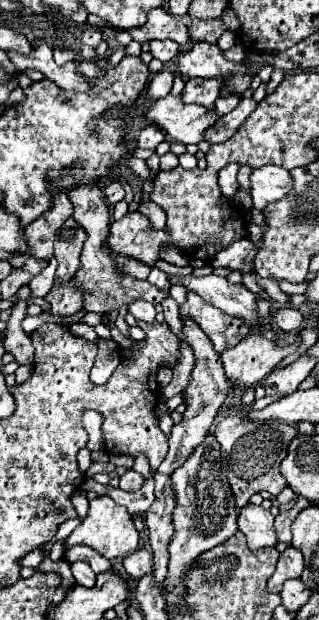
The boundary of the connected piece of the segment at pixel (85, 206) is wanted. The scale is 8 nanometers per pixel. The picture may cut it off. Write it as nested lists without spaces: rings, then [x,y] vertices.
[[[89,183],[89,185],[77,185],[67,191],[71,203],[73,203],[73,219],[87,231],[87,241],[83,245],[81,253],[81,263],[83,267],[77,273],[77,283],[85,289],[85,311],[95,311],[95,313],[105,313],[109,315],[111,311],[119,311],[121,305],[129,305],[133,301],[151,301],[153,305],[161,303],[165,293],[161,293],[155,285],[149,281],[135,279],[127,273],[123,273],[117,267],[115,255],[109,251],[107,239],[109,239],[109,223],[111,223],[111,211],[105,203],[105,195],[99,187],[99,183]]]

